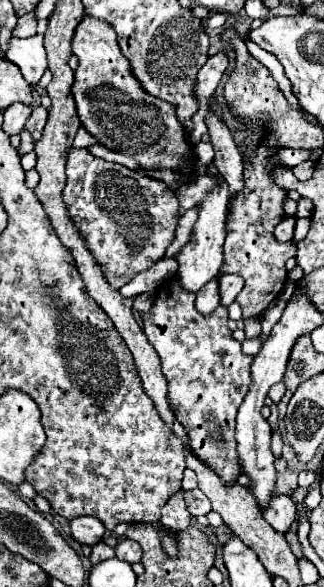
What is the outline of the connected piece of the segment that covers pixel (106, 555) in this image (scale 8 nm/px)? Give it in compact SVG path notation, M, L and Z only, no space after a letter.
M104 541L92 545L92 553L90 553L90 561L92 561L92 563L100 563L100 561L110 559L110 557L114 557L114 549L108 547Z

